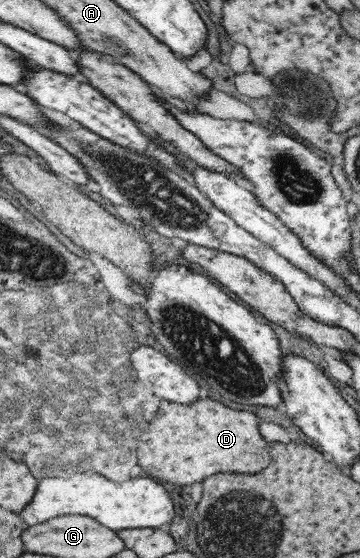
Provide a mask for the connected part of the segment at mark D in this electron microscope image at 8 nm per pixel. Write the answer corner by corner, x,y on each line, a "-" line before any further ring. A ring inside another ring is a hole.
196,400
192,404
160,401
156,418
140,436
140,466
156,478
172,484
192,484
216,472
260,472
266,468
268,442
258,432
259,418
246,410
232,410
216,400
-
244,466
244,468
226,468

